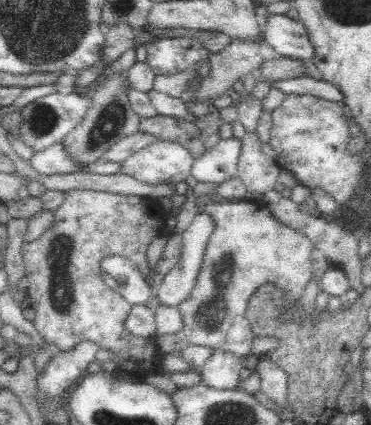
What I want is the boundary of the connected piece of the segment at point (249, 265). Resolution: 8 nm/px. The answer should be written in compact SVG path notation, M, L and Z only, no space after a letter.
M237 200L236 203L222 201L222 203L208 203L205 211L212 217L216 227L204 250L203 262L195 286L188 299L178 307L183 318L182 330L192 345L222 349L240 358L251 353L251 342L255 337L245 318L248 301L252 299L250 295L262 283L280 288L283 293L285 318L294 319L301 305L305 287L313 277L310 257L315 248L306 235L280 222L264 203L248 200Z

